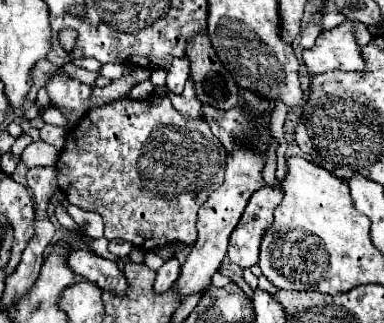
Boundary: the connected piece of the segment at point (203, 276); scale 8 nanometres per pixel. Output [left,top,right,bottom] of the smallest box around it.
[175,150,263,304]

